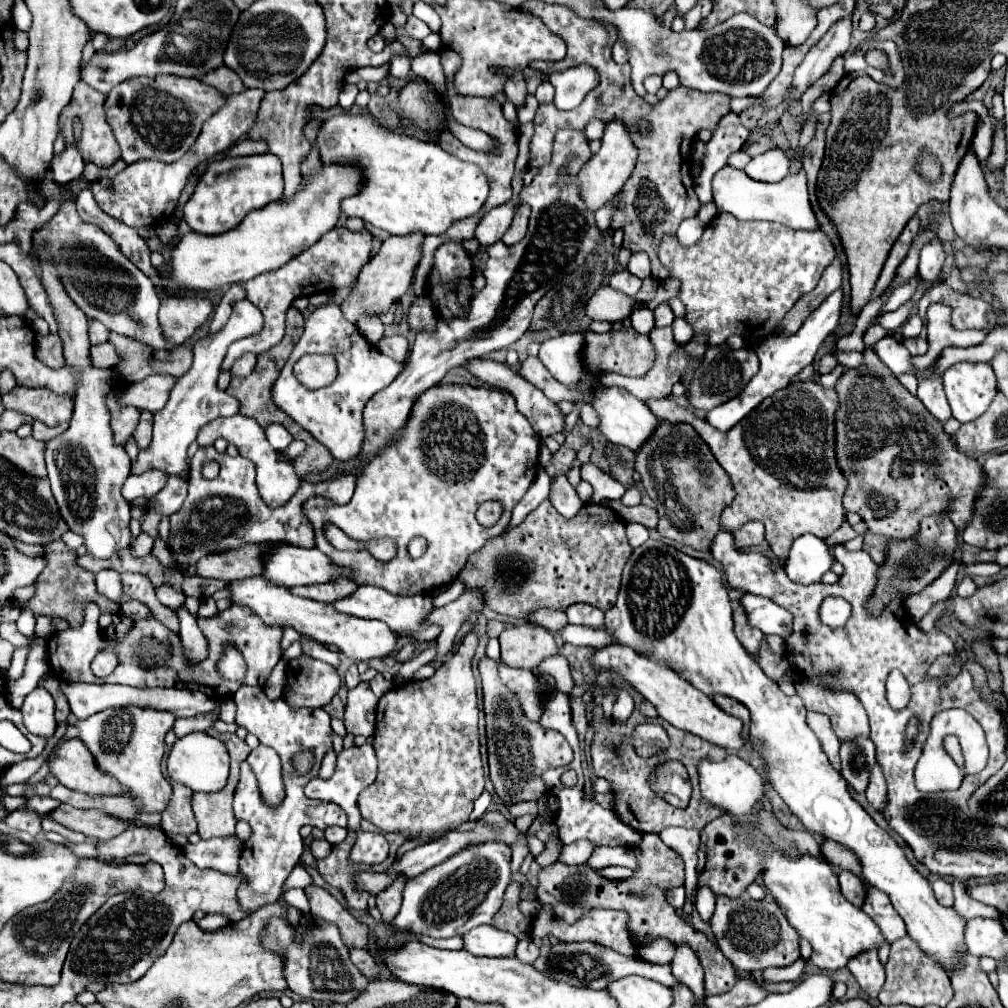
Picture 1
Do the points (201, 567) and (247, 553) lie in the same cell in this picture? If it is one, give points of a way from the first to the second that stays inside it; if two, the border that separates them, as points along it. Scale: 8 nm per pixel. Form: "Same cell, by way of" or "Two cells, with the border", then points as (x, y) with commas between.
Same cell, by way of (237, 567)

